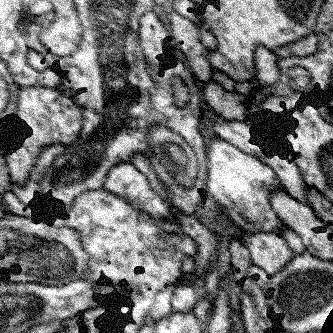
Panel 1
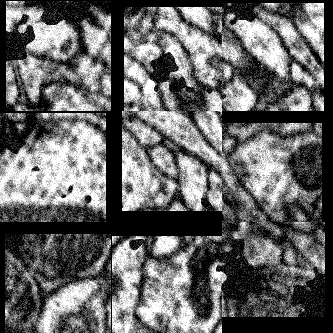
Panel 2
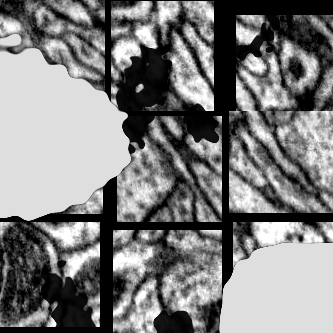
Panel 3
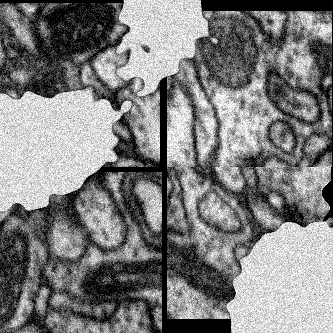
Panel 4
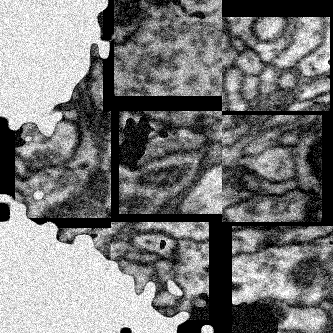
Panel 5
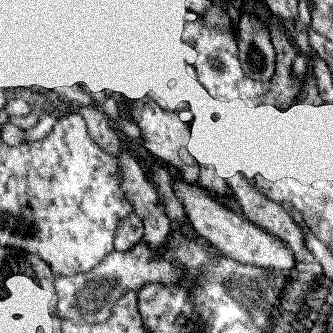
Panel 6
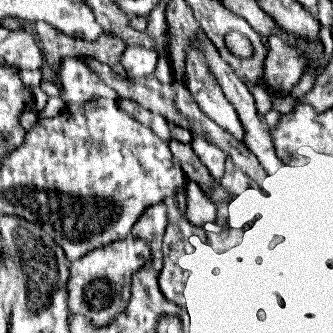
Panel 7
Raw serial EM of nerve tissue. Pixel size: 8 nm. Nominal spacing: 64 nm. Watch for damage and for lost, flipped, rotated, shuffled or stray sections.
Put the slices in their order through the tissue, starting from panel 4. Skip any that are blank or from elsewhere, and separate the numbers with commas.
4, 1, 5, 6, 3, 7, 2

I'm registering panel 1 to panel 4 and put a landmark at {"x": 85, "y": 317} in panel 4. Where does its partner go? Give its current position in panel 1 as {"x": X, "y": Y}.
{"x": 41, "y": 165}

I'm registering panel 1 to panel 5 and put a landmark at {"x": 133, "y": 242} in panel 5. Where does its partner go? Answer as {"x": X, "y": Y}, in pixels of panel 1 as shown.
{"x": 211, "y": 91}

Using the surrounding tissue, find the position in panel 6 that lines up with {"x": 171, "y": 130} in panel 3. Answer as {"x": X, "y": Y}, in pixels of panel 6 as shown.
{"x": 142, "y": 141}

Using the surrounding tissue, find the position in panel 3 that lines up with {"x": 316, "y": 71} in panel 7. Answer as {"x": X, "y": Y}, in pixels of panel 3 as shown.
{"x": 329, "y": 85}

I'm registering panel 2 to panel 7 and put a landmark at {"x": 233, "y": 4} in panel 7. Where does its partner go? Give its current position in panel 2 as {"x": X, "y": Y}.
{"x": 215, "y": 27}

